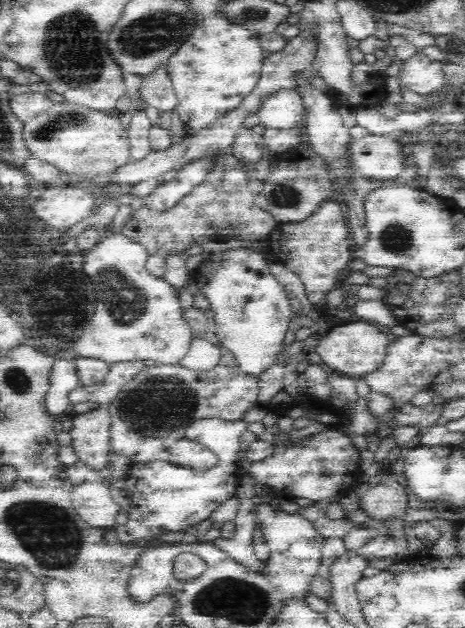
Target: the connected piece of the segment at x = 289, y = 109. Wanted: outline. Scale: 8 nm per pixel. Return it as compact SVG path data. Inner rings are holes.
M280 89L262 101L258 117L266 129L298 129L306 119L304 99L296 89Z

